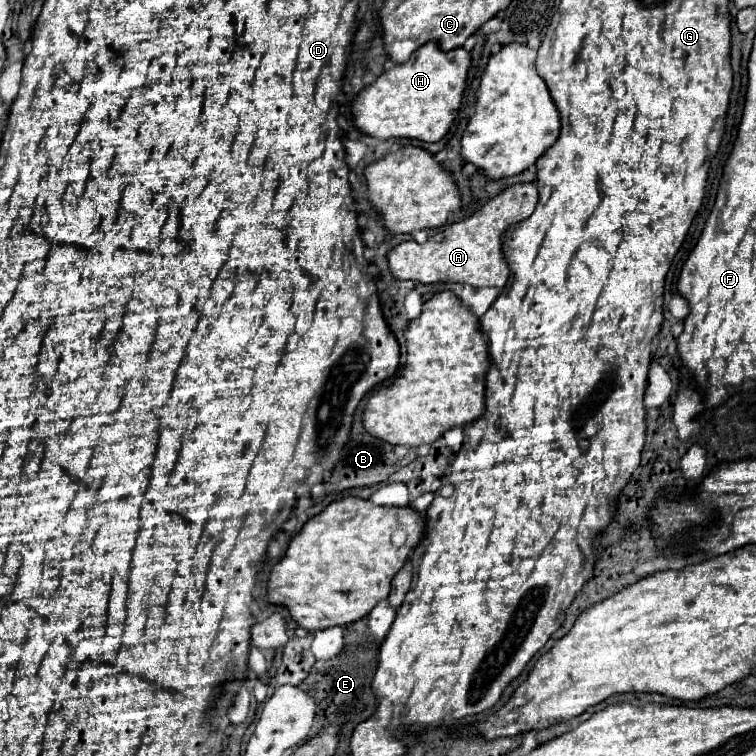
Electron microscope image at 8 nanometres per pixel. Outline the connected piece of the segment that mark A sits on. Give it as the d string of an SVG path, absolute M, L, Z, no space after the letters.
M517 183L487 201L471 217L461 219L447 229L429 237L423 245L417 241L403 241L387 253L391 275L399 281L419 281L419 283L461 283L479 287L497 287L503 289L509 279L509 265L501 253L501 233L523 219L527 219L537 205L537 187L535 183Z

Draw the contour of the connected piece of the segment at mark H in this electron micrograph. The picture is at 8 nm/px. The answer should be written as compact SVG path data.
M425 43L403 65L381 73L369 87L365 87L353 101L353 119L361 133L375 139L419 139L435 143L445 137L453 119L457 117L471 55L459 47L449 53L441 51L437 43Z

